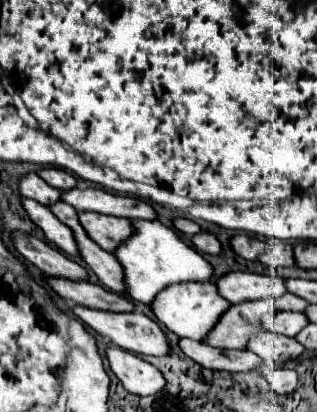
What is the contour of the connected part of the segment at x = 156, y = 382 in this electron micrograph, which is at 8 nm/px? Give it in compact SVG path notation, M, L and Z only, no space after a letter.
M109 347L107 359L109 359L111 371L117 375L117 379L123 383L123 387L129 393L155 395L155 393L161 393L167 383L163 373L157 367L143 361L139 355L123 351L121 347Z

